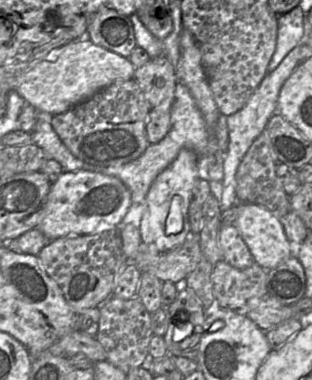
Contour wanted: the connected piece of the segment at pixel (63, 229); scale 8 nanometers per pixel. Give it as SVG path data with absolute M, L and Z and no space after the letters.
M84 170L63 172L51 184L37 228L49 240L101 233L119 227L131 204L129 189L115 177Z

